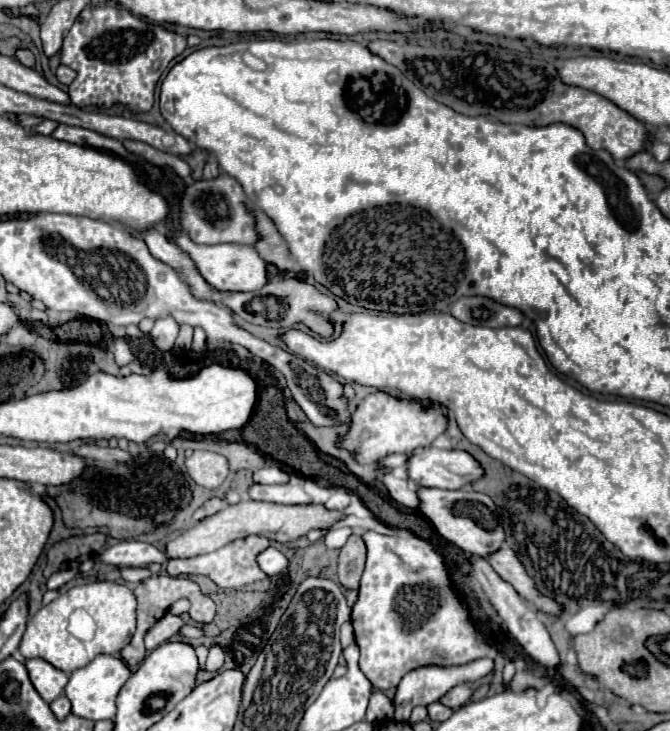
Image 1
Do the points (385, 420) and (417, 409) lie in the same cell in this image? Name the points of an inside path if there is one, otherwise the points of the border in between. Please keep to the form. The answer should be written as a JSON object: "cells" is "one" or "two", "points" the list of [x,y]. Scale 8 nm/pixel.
{"cells":"one","points":[[401,416]]}

